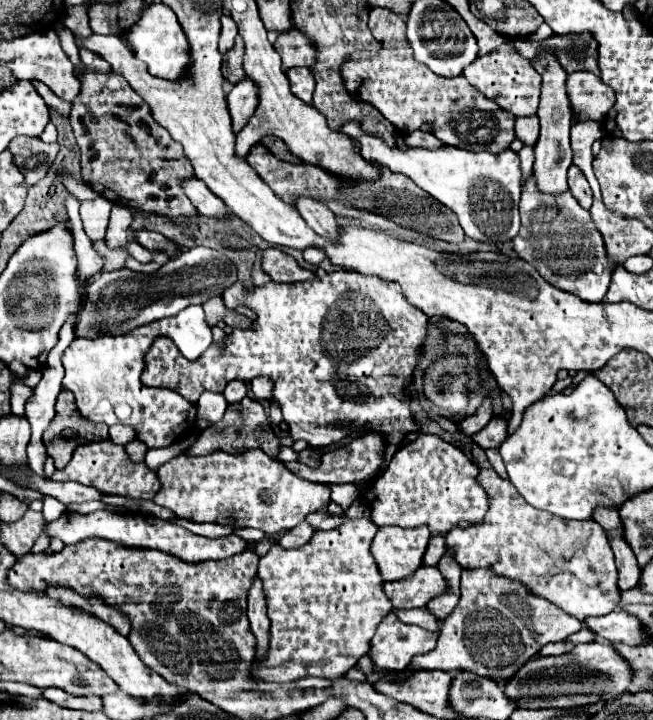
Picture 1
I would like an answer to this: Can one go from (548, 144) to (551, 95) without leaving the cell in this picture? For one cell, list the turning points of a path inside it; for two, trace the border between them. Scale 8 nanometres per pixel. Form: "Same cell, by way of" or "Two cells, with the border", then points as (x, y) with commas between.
Same cell, by way of (549, 120)

